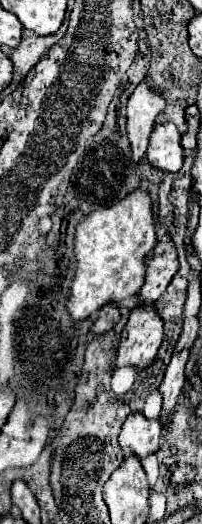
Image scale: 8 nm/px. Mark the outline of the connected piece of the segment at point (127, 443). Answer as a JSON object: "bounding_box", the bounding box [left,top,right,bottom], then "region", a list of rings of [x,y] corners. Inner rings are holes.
{"bounding_box":[119,412,163,458],"region":[[[135,412],[123,424],[119,446],[125,456],[133,454],[137,458],[145,458],[159,450],[161,438],[163,426],[159,426],[159,420],[147,420],[141,412]]]}

